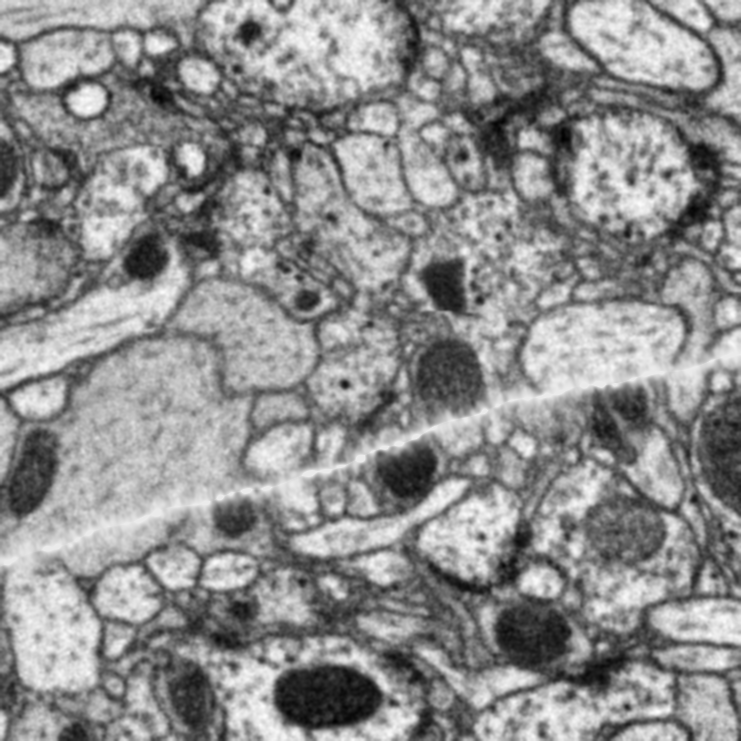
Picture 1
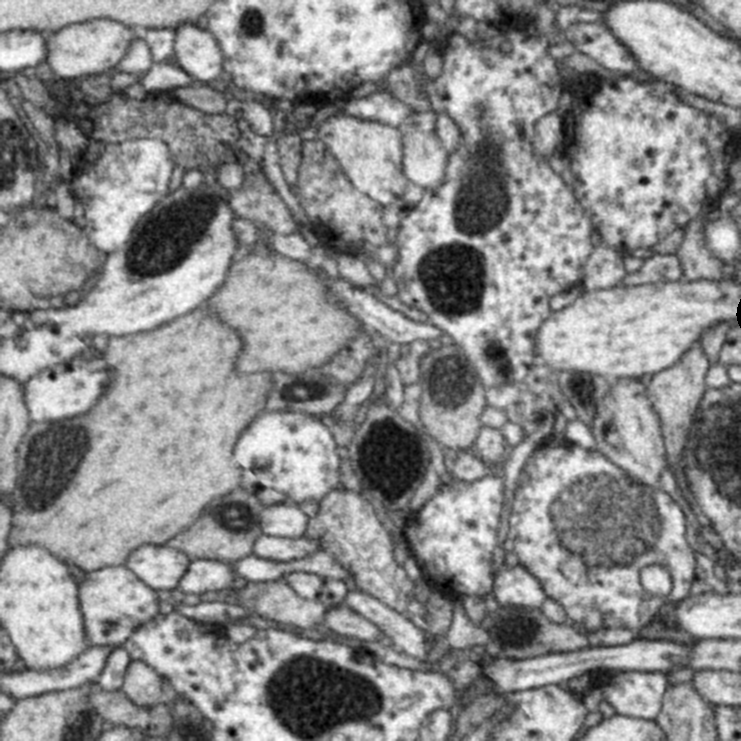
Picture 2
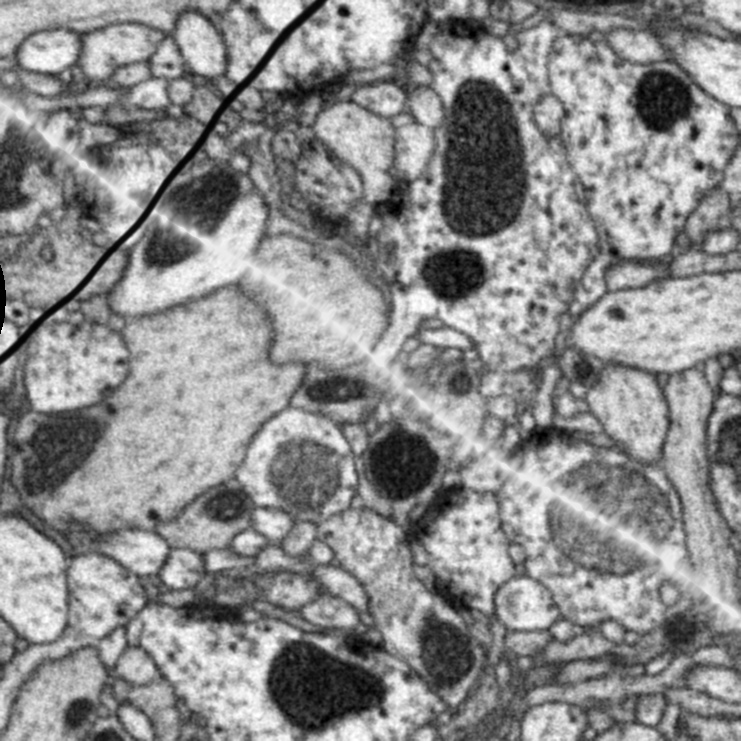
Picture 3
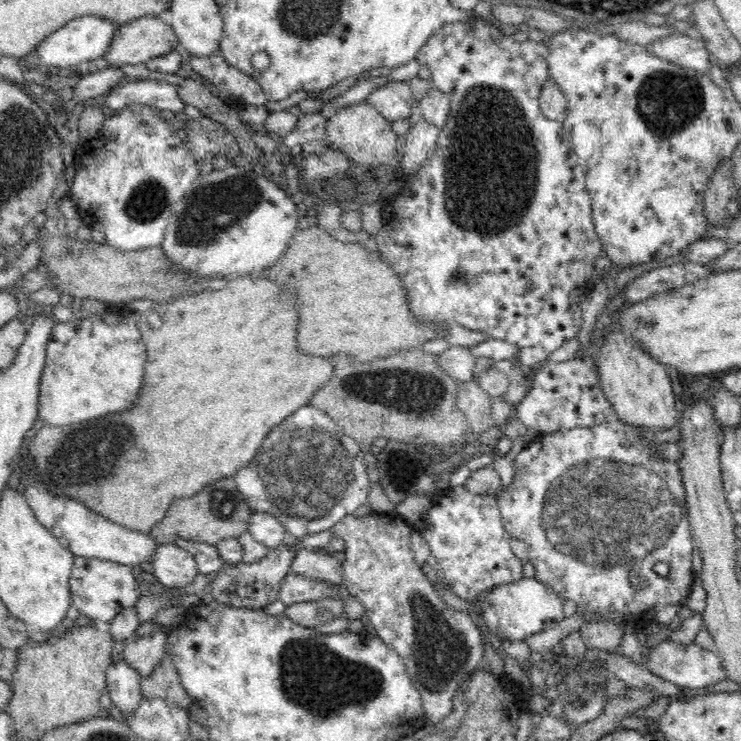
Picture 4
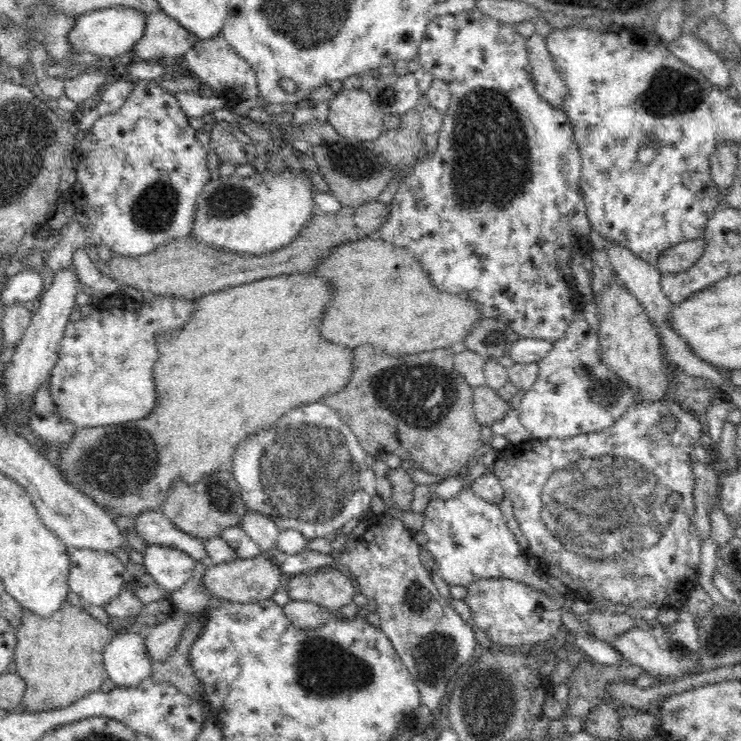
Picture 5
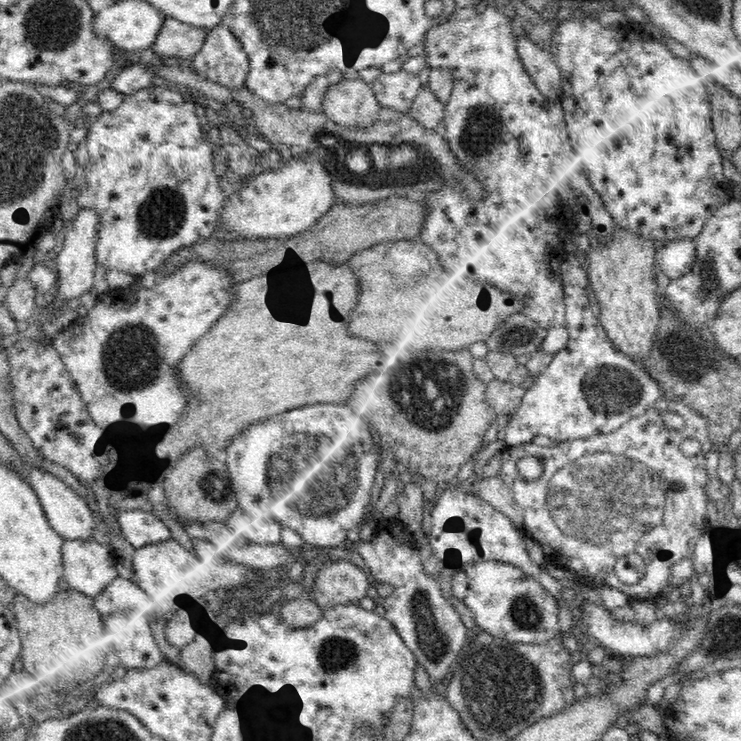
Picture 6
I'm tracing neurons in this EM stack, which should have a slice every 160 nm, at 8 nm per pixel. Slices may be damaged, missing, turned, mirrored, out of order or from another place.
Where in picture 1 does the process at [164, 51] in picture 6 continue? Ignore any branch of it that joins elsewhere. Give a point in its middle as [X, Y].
[53, 62]

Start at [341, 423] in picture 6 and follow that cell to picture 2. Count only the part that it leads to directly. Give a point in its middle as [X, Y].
[290, 453]

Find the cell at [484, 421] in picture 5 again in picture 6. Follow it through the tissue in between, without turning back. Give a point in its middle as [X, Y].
[504, 398]

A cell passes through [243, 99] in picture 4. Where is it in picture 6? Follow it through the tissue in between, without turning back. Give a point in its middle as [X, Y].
[222, 61]

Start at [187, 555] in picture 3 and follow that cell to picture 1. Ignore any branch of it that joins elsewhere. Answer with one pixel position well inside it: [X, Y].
[227, 571]

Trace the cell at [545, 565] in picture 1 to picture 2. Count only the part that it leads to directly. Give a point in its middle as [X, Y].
[513, 587]

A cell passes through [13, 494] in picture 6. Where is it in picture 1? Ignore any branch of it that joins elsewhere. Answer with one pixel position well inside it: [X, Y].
[56, 635]

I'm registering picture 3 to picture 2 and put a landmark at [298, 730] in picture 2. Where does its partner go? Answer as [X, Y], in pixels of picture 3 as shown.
[293, 725]

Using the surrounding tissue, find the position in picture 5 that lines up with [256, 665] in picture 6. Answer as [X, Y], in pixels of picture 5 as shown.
[253, 668]

